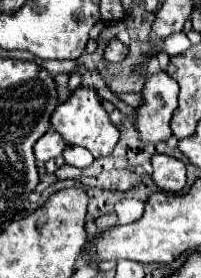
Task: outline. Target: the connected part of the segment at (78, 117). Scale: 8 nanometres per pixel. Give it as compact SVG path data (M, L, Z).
M79 87L71 93L71 97L61 103L51 115L51 129L57 131L67 145L81 145L93 153L93 157L109 155L119 139L119 129L109 121L105 109L93 87Z

